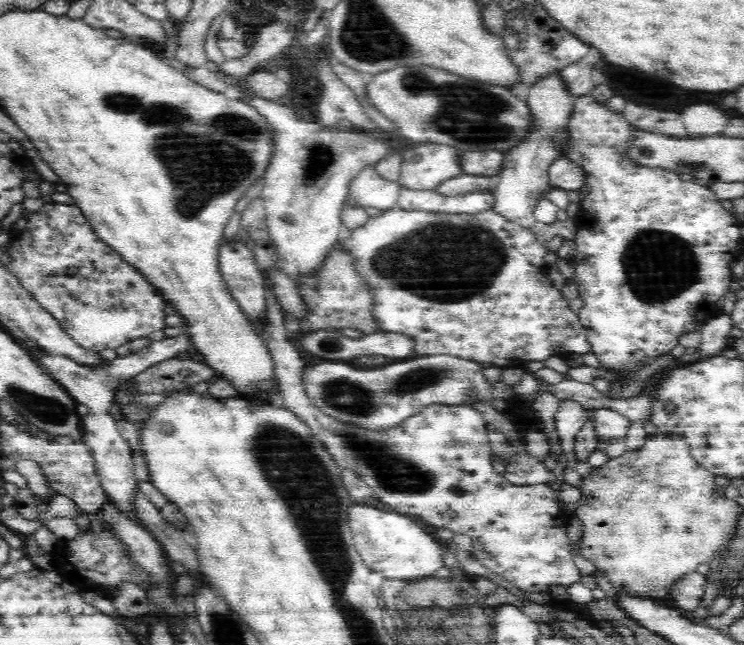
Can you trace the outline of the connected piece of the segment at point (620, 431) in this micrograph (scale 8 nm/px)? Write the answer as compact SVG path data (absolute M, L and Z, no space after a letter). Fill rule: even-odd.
M598 409L593 414L594 432L602 444L622 442L628 434L631 420L616 409Z

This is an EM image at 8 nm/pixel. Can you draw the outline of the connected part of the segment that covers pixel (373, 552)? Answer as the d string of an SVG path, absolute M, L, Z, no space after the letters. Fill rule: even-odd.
M356 504L350 508L349 523L354 546L364 564L374 572L382 572L386 578L407 580L428 577L444 566L442 554L445 546L440 546L432 534L404 514Z

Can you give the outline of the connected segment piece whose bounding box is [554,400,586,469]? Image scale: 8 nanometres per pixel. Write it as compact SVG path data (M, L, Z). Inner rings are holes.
M561 400L554 419L556 436L559 436L562 451L567 458L566 468L574 469L577 461L574 443L580 428L586 424L586 409L572 400Z

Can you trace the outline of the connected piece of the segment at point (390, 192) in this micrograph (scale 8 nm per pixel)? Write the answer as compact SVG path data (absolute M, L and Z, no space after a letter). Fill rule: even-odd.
M374 165L365 166L348 184L349 198L354 202L383 211L399 208L400 189L396 181L380 176Z

